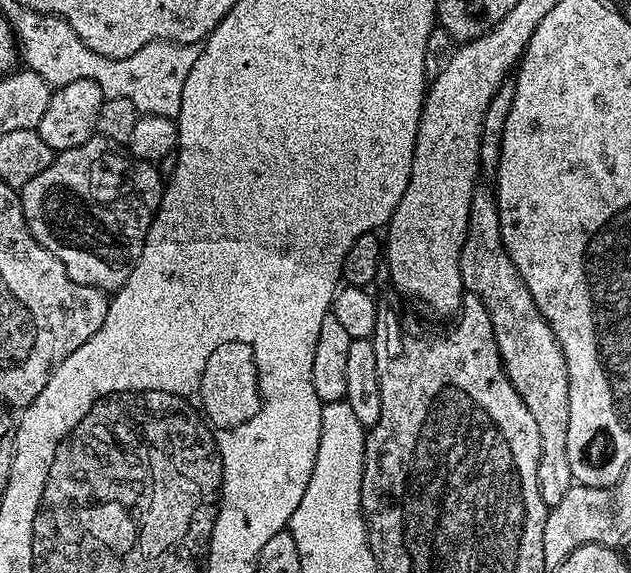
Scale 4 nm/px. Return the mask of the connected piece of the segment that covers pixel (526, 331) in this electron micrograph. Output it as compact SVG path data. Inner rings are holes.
M475 190L468 213L468 233L464 237L464 249L460 253L462 285L469 294L480 297L484 309L488 309L488 317L492 321L498 346L498 356L502 358L502 367L512 381L516 393L524 401L524 405L528 405L528 413L532 413L536 420L536 429L540 429L540 461L536 477L540 485L540 497L544 497L547 508L552 508L560 505L564 493L568 493L568 489L575 486L572 465L568 465L568 365L548 321L544 321L540 309L536 309L536 301L532 301L528 285L524 285L516 265L512 265L512 257L508 257L504 249L500 233L498 200L491 190L490 192L482 190Z

